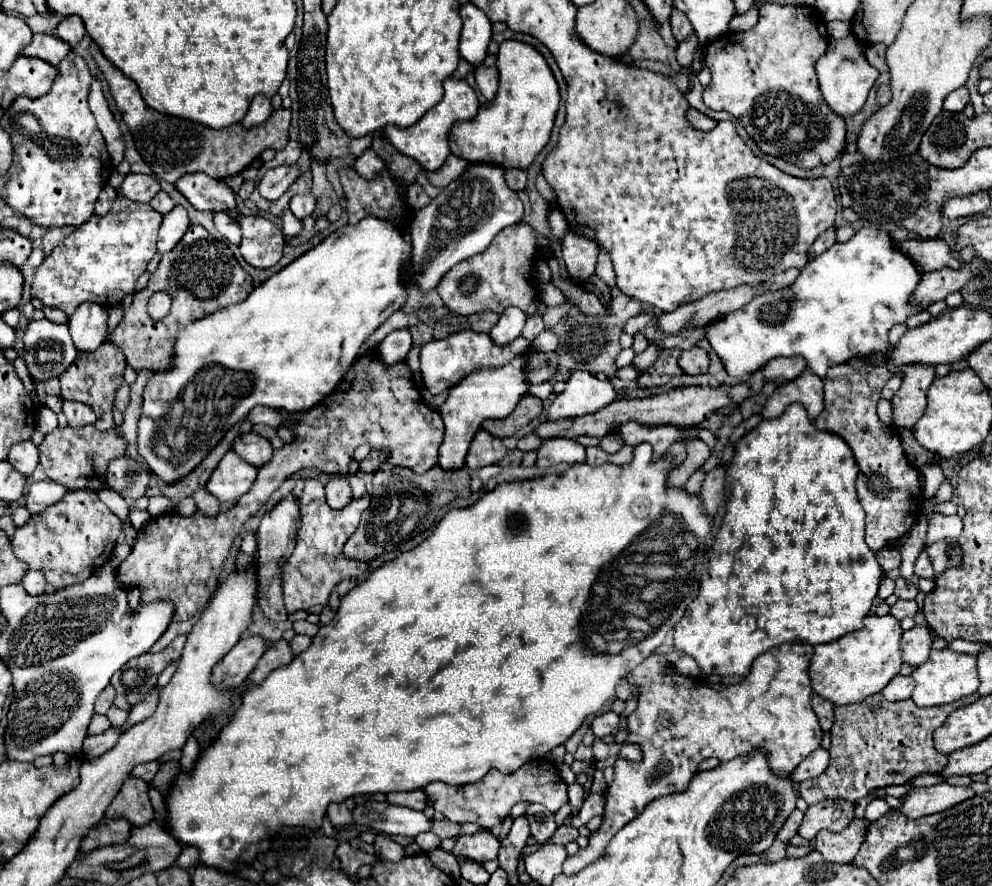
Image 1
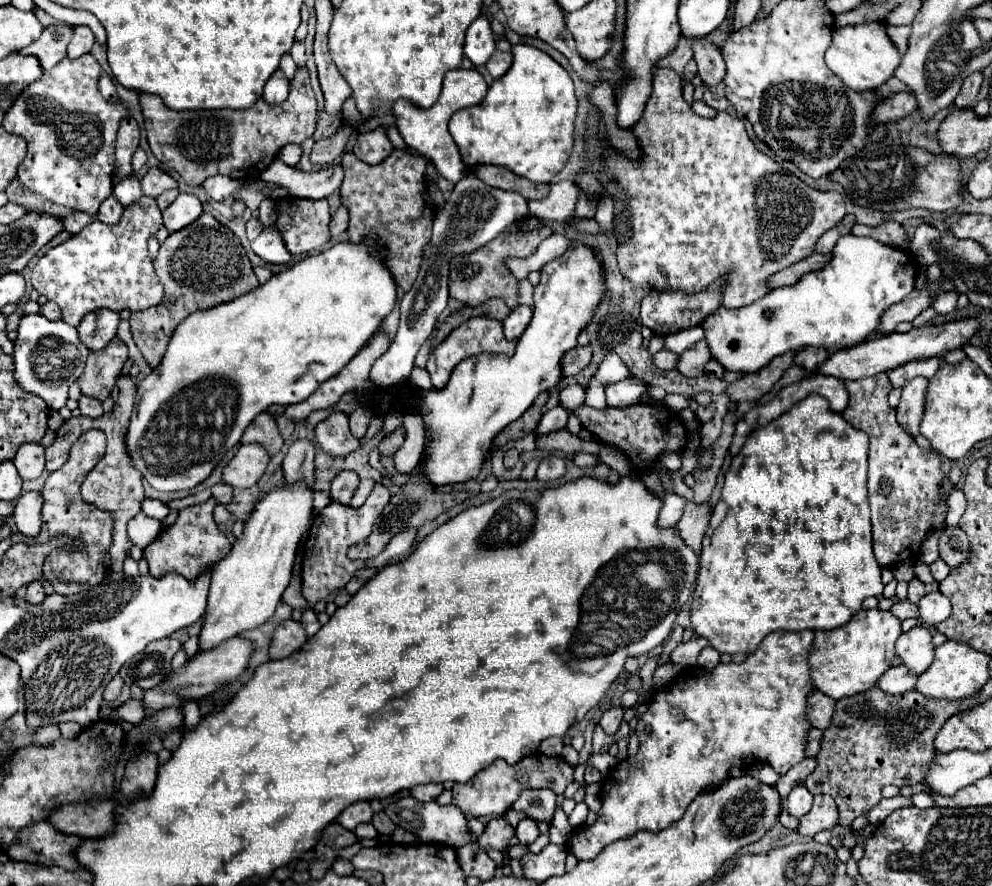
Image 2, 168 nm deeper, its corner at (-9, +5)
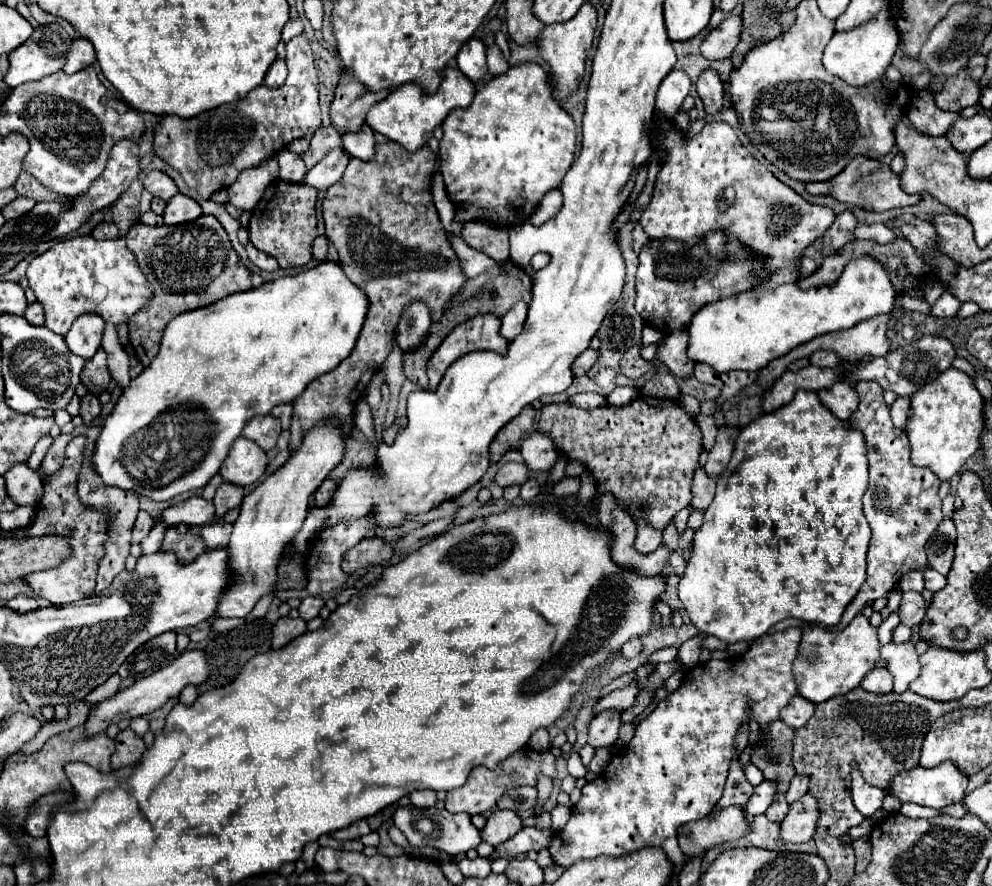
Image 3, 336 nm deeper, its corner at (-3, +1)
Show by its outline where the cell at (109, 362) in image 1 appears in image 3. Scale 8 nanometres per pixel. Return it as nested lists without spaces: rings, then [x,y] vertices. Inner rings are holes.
[[[100,348],[90,360],[86,360],[84,376],[80,376],[82,384],[88,388],[90,394],[102,394],[110,384],[110,374],[106,368],[106,352]]]

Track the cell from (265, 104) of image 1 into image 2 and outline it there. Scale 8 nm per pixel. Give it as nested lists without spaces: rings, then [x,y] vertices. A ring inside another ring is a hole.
[[[276,70],[264,86],[264,100],[268,100],[270,104],[280,104],[286,100],[288,90],[290,90],[290,84],[288,84],[284,72]]]

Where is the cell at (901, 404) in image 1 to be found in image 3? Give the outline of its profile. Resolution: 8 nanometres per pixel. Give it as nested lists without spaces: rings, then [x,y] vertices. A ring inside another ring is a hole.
[[[908,396],[896,398],[896,402],[890,406],[890,416],[892,416],[892,422],[896,428],[904,430],[906,420],[908,420],[908,412],[910,412],[910,398]]]

